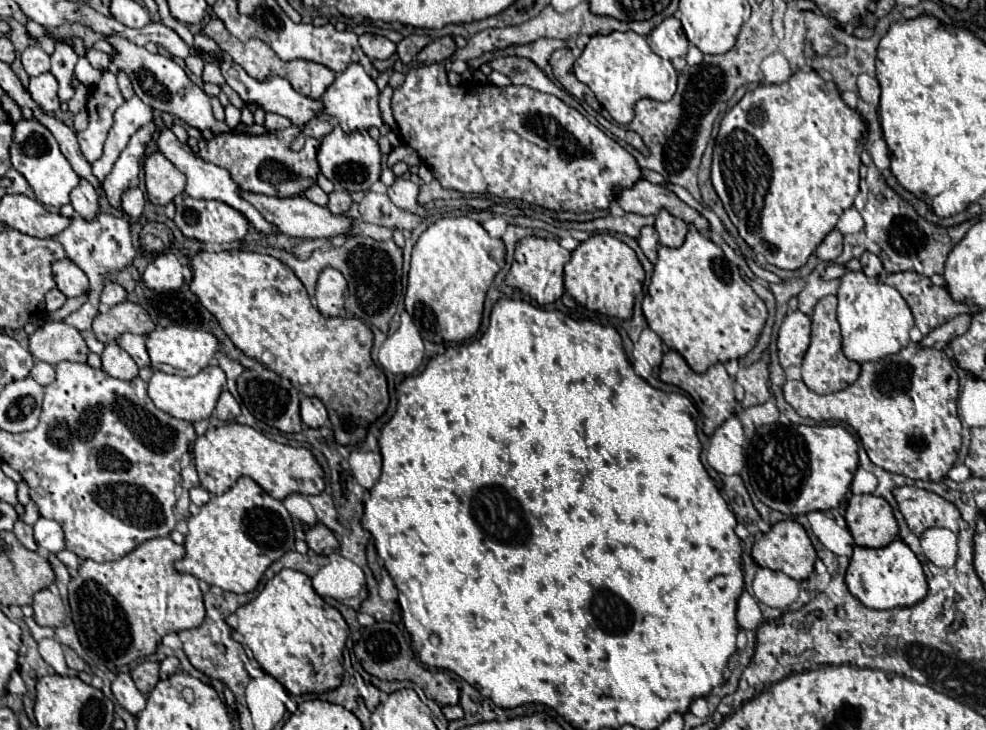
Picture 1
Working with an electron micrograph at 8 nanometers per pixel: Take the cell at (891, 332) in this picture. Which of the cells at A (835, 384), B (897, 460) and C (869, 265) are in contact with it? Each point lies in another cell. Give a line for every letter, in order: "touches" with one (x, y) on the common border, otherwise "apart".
A: touches (840, 335)
B: touches (886, 356)
C: touches (868, 276)

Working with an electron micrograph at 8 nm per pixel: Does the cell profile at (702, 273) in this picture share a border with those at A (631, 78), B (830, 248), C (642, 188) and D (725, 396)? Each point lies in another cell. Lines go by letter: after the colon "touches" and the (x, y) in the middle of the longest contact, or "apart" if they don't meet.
A: apart
B: apart
C: touches (699, 230)
D: touches (689, 365)

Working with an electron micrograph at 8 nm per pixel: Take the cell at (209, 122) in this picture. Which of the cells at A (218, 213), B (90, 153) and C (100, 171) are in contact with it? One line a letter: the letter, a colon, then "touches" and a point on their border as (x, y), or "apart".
A: apart
B: touches (111, 72)
C: touches (143, 101)

